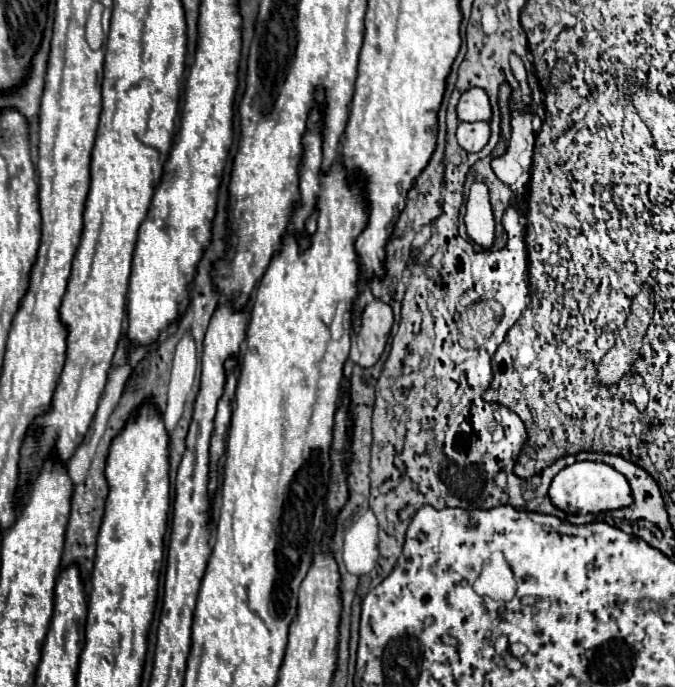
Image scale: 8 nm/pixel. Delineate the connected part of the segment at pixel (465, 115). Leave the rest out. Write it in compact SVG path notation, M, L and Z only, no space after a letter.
M472 87L462 93L456 107L460 121L488 121L490 119L490 103L488 95L480 87Z

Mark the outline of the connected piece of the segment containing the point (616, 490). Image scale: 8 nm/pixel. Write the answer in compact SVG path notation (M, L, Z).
M576 461L570 467L564 467L550 483L548 497L554 507L572 513L572 515L586 515L586 513L600 513L600 511L614 511L632 503L632 493L626 477L618 473L614 467L596 461Z

